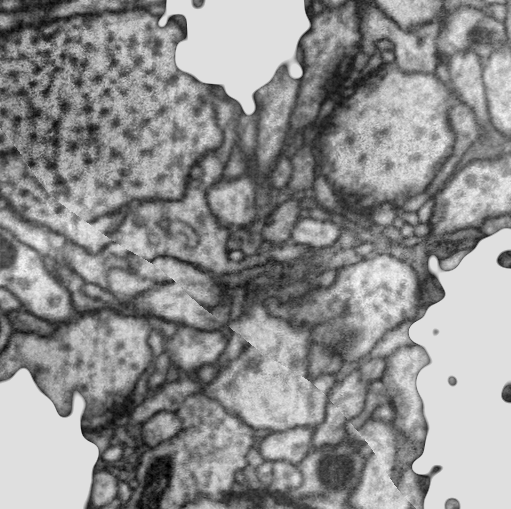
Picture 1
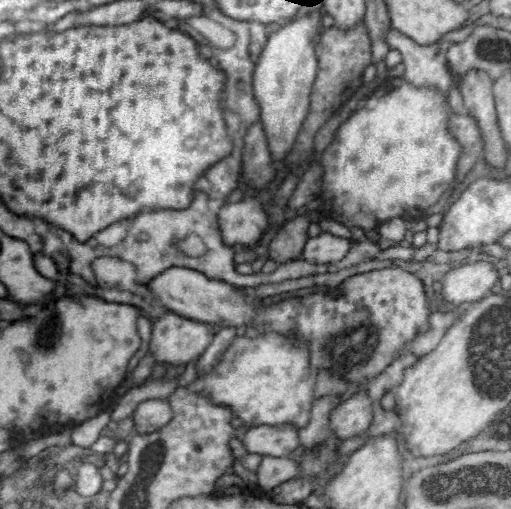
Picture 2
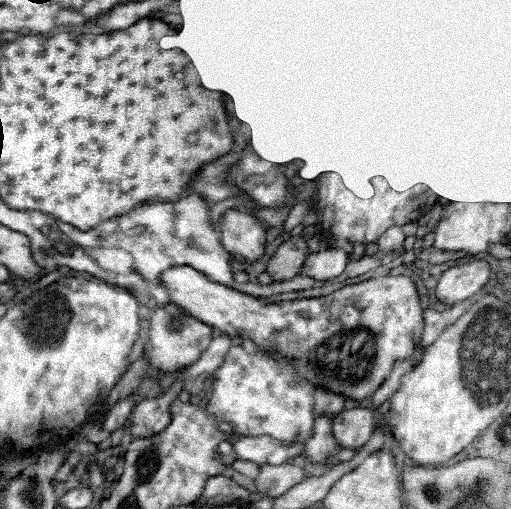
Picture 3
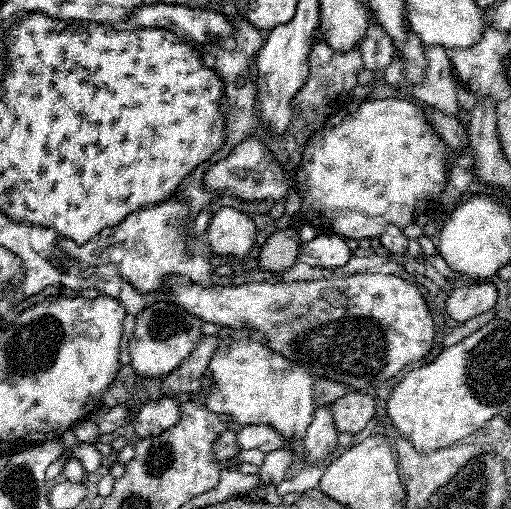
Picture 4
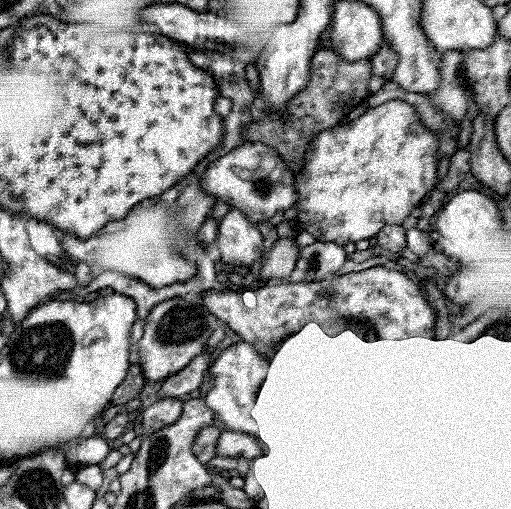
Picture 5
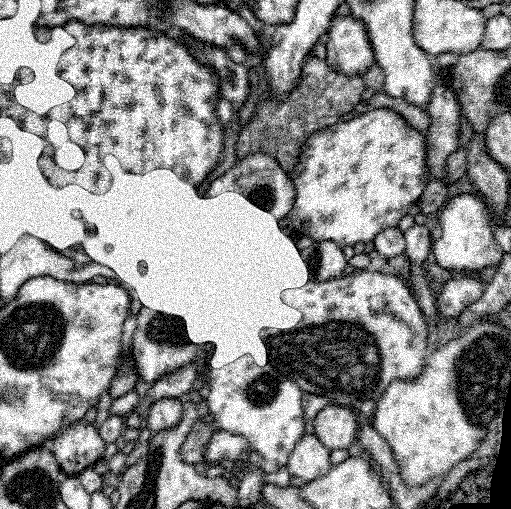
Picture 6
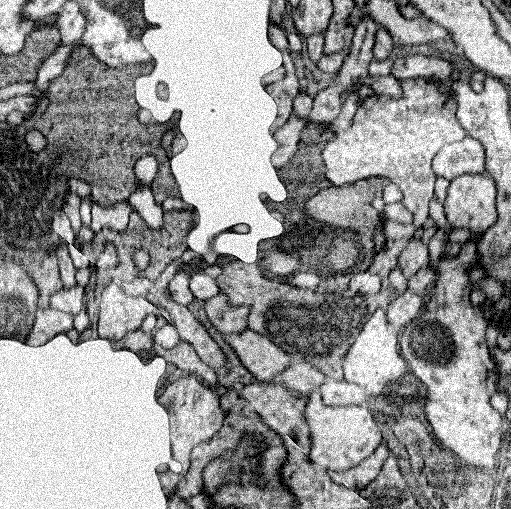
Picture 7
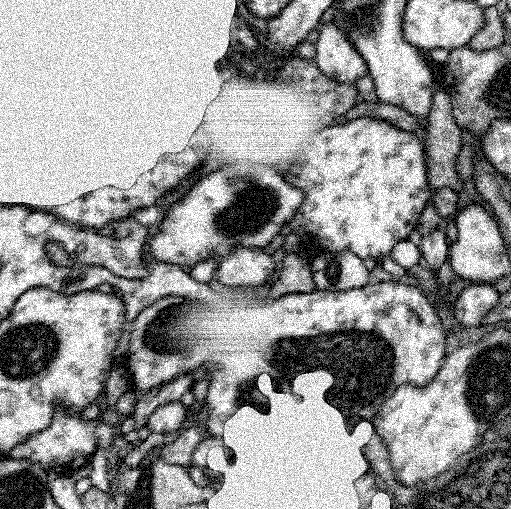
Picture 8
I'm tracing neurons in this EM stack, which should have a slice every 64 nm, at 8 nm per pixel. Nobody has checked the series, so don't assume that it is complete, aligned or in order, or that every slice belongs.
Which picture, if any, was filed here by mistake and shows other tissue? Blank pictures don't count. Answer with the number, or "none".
7

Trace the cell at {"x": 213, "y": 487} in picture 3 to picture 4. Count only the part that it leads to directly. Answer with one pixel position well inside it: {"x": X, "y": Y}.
{"x": 232, "y": 485}

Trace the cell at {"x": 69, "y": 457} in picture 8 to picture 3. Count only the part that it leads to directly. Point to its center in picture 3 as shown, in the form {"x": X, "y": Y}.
{"x": 97, "y": 479}

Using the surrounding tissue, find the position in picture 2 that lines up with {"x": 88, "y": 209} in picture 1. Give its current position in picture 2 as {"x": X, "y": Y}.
{"x": 99, "y": 219}

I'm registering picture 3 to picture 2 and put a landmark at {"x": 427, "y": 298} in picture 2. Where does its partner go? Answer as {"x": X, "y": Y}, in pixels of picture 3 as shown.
{"x": 422, "y": 297}

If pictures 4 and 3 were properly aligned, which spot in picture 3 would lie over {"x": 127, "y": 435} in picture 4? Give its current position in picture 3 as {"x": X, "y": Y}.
{"x": 125, "y": 438}

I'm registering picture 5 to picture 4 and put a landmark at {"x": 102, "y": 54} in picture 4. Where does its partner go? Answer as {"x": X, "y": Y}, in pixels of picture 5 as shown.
{"x": 103, "y": 57}

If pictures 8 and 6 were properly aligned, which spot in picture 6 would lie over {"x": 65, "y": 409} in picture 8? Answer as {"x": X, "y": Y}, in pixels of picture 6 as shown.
{"x": 71, "y": 403}

